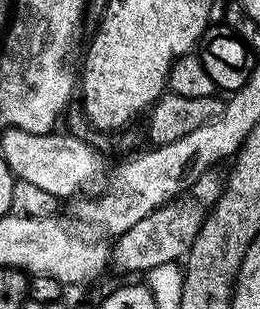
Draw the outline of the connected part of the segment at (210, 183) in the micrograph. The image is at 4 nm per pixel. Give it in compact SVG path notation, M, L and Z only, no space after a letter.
M218 169L206 170L197 181L178 198L165 206L159 206L145 220L133 224L129 232L118 235L113 242L113 266L119 270L140 270L146 272L161 264L178 263L186 259L187 253L193 248L193 240L201 232L201 224L207 219L211 209L223 192L224 175Z

